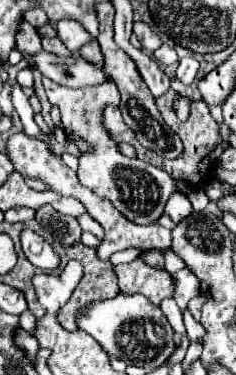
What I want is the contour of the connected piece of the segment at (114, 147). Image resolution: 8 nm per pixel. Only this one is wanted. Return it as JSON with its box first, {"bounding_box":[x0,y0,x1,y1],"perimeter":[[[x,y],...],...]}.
{"bounding_box":[43,77,177,225],"perimeter":[[[43,77],[43,87],[49,103],[59,107],[61,123],[67,135],[73,141],[79,139],[91,147],[89,153],[79,155],[79,169],[77,169],[79,183],[87,189],[93,189],[97,195],[109,199],[115,205],[115,209],[119,209],[125,217],[131,217],[133,223],[137,225],[155,223],[163,213],[165,201],[173,191],[177,191],[177,187],[175,181],[163,169],[153,169],[149,163],[125,157],[119,151],[119,145],[113,141],[107,127],[103,125],[105,107],[109,105],[119,107],[119,89],[115,87],[115,83],[107,81],[103,85],[71,89]]]}

